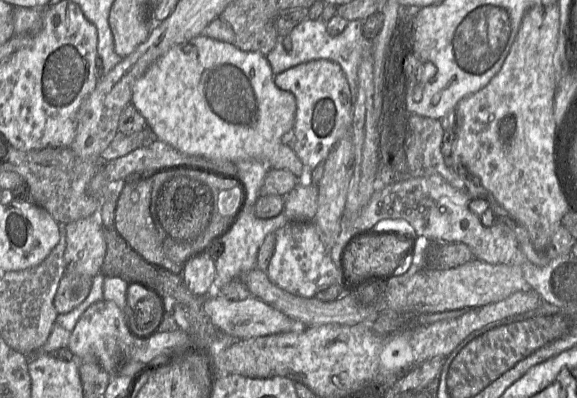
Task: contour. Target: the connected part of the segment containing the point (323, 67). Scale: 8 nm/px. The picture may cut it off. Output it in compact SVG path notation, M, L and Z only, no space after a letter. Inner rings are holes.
M313 60L299 64L274 76L275 85L291 92L296 99L292 131L282 137L307 170L324 163L334 146L344 136L351 136L354 102L341 67L329 60Z

